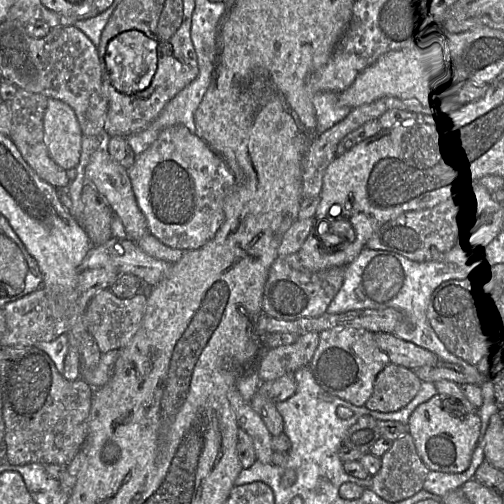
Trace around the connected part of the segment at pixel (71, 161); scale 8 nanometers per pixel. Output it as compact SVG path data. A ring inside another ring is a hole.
M48 98L43 124L50 157L65 170L76 169L82 132L74 110L59 99Z

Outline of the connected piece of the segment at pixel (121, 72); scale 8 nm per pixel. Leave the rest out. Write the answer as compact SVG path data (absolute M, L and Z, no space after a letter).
M139 30L121 32L112 38L104 56L108 79L120 92L134 93L147 88L157 68L156 44Z

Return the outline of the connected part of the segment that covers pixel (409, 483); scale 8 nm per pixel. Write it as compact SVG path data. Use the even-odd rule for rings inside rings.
M406 433L394 440L390 449L381 457L379 472L370 478L372 490L385 501L399 502L423 489L423 483L429 471L418 454L412 436Z

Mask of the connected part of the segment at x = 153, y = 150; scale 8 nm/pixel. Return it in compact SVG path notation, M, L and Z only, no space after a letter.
M184 125L164 129L128 169L148 232L168 247L196 250L211 240L225 220L224 203L236 179L223 158Z

